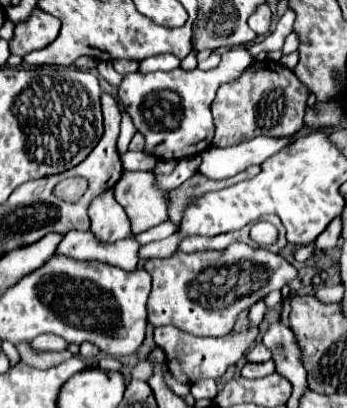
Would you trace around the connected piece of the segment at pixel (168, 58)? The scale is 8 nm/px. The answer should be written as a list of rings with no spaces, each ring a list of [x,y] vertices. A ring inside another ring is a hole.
[[[162,53],[162,55],[154,55],[150,59],[140,61],[140,71],[150,73],[156,69],[176,69],[180,65],[180,59],[172,53]]]

